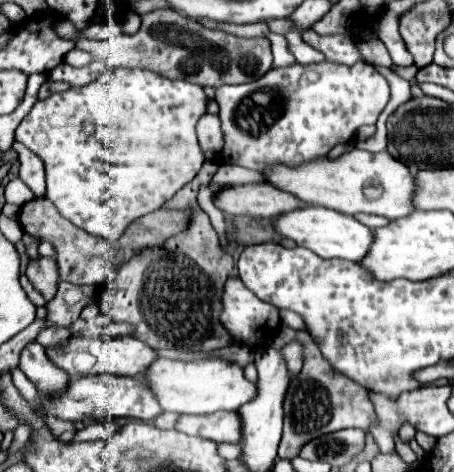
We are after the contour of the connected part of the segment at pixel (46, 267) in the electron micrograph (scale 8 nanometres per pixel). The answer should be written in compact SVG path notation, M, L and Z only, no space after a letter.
M32 258L26 266L26 276L32 282L32 286L46 298L52 300L56 294L56 284L58 284L58 266L54 258Z

